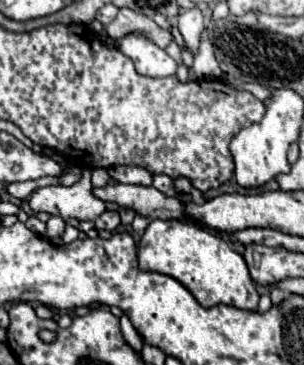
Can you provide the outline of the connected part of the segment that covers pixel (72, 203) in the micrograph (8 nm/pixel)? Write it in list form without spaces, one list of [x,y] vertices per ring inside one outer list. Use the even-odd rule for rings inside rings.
[[[84,168],[78,184],[66,186],[48,186],[32,192],[28,204],[34,212],[48,212],[52,216],[62,216],[64,220],[96,220],[106,206],[92,192],[91,170]]]

